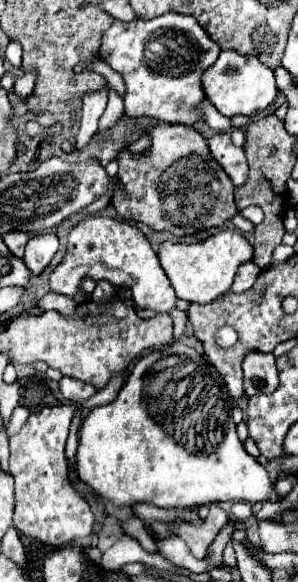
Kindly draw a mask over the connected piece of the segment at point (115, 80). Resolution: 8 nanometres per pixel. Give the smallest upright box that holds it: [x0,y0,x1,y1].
[92,61,126,97]

